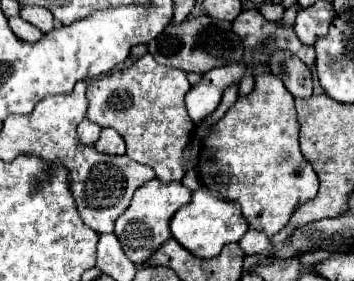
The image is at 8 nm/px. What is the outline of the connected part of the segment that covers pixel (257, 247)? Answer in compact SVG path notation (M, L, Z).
M249 228L247 234L241 238L239 242L241 250L245 252L245 256L253 256L253 254L267 254L273 250L273 244L271 244L271 238L261 232L261 230L253 230Z

